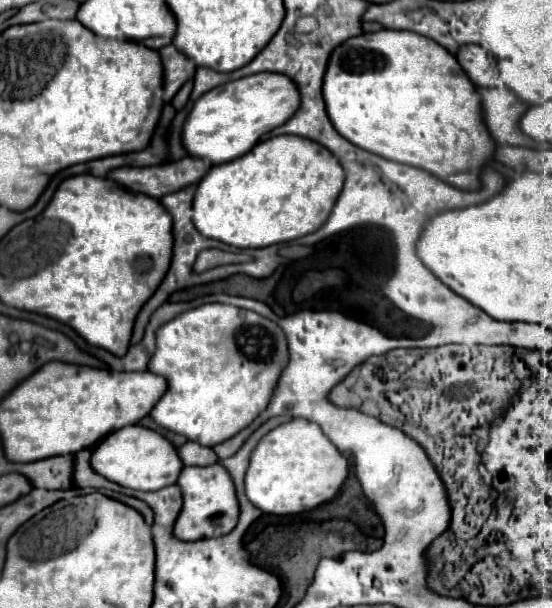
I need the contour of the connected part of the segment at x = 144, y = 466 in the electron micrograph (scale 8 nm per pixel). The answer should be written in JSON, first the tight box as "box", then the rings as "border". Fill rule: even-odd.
{"box":[90,425,182,491],"border":[[[128,425],[106,435],[96,445],[96,449],[92,449],[90,467],[108,481],[134,491],[158,491],[162,487],[174,485],[182,471],[182,463],[172,443],[164,439],[158,431],[140,425]]]}

